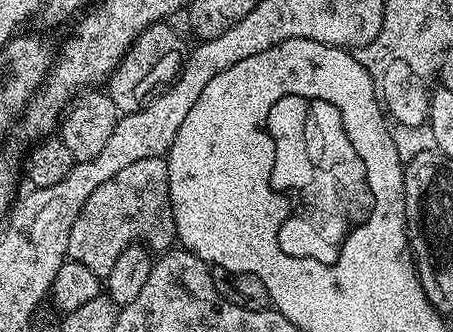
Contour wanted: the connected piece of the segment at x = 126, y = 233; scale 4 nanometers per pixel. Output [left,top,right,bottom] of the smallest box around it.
[66,157,176,278]

